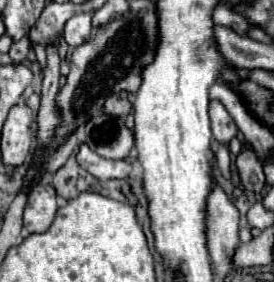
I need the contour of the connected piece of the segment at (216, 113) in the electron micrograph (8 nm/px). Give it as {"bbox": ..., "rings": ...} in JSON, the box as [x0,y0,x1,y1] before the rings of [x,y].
{"bbox":[209,100,237,144],"rings":[[[217,100],[209,102],[209,118],[211,118],[213,138],[217,142],[227,144],[237,134],[237,126],[221,102],[217,102]]]}

